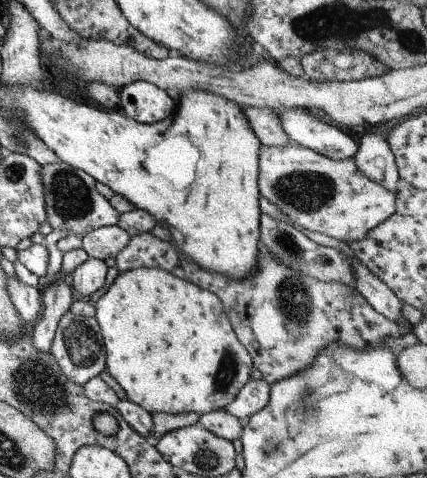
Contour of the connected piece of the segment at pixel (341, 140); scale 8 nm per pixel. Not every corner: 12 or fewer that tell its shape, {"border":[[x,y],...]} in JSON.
{"border":[[302,108],[274,110],[292,143],[332,160],[358,144]]}

